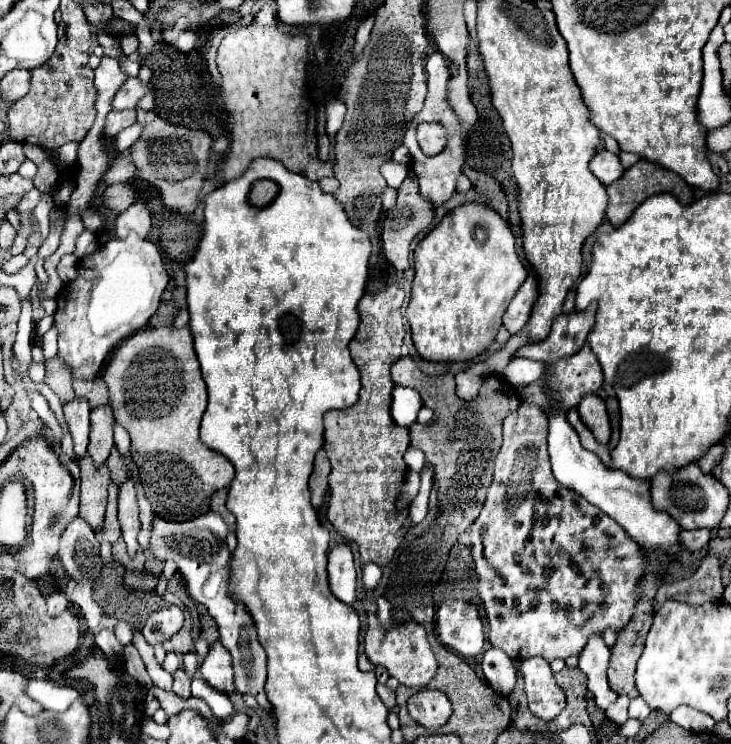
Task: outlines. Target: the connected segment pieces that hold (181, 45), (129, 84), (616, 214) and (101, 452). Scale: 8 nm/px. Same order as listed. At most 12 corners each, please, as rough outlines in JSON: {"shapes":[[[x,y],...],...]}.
{"shapes":[[[182,32],[172,46],[172,52],[188,52],[196,44],[194,32]],[[130,78],[116,92],[112,110],[136,108],[150,92],[138,78]],[[638,160],[610,184],[606,218],[622,226],[646,198],[668,192],[692,202],[692,186]],[[112,408],[90,414],[88,456],[96,466],[114,446]]]}

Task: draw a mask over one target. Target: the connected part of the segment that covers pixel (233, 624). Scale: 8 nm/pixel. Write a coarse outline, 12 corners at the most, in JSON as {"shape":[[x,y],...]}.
{"shape":[[154,514],[150,550],[216,620],[234,686],[270,710],[266,652],[228,596],[228,526]]}

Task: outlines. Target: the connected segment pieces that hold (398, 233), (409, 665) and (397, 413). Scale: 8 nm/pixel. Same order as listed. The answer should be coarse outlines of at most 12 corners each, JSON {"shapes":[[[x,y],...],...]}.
{"shapes":[[[414,174],[386,212],[382,248],[396,270],[410,266],[410,242],[434,208],[418,194]],[[372,618],[366,654],[410,688],[424,688],[436,658],[418,622],[382,630]],[[396,386],[392,392],[392,418],[412,426],[422,408],[414,388]]]}

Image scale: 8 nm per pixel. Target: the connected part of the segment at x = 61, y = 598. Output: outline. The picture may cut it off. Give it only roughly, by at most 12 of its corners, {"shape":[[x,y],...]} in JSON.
{"shape":[[62,592],[46,600],[48,616],[66,612],[68,600]]}

